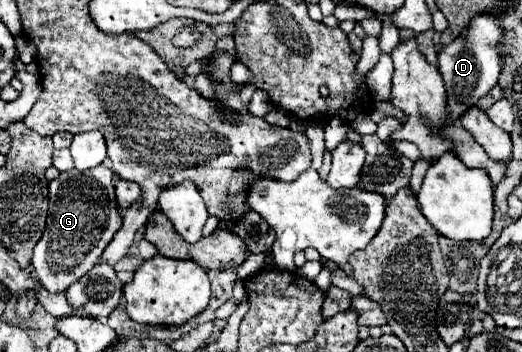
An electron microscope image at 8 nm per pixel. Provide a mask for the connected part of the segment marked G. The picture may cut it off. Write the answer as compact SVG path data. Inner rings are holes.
M104 164L92 168L92 170L68 170L60 172L58 178L50 182L50 208L48 208L48 222L42 238L38 240L32 256L32 266L36 272L38 282L48 292L66 292L70 284L74 284L80 276L84 276L90 268L94 268L100 262L100 254L116 234L116 230L122 226L122 214L118 210L116 198L114 198L114 172L106 168Z

